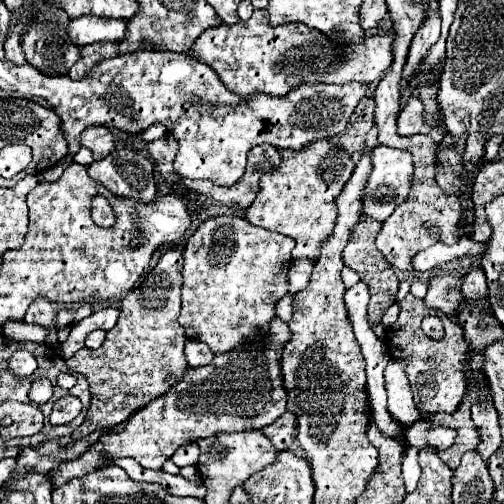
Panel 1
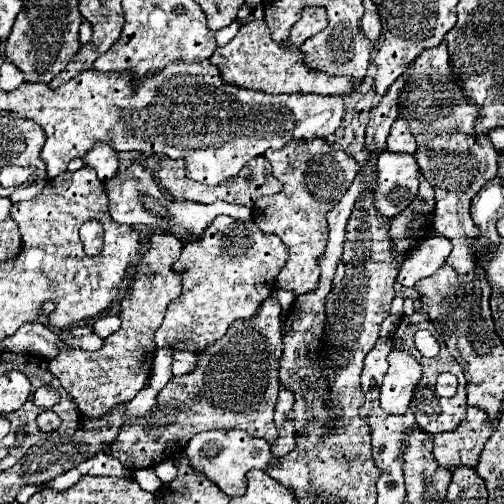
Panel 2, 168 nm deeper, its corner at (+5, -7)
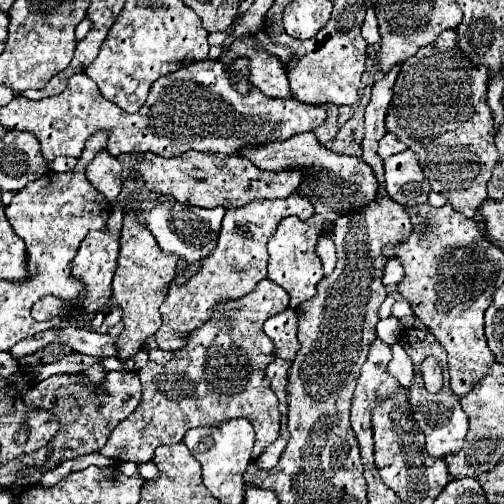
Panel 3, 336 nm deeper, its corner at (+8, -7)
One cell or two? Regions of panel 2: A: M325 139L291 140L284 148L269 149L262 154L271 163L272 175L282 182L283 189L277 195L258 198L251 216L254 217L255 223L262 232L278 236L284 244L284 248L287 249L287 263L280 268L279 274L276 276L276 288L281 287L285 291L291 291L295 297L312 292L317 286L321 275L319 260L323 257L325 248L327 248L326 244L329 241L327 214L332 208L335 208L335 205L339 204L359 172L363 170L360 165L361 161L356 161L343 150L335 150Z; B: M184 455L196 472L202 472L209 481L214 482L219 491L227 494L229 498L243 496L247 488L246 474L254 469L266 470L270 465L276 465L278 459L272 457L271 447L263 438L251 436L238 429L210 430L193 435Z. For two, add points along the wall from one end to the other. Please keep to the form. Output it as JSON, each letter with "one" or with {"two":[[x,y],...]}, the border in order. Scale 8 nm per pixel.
{"A":"one","B":"one"}

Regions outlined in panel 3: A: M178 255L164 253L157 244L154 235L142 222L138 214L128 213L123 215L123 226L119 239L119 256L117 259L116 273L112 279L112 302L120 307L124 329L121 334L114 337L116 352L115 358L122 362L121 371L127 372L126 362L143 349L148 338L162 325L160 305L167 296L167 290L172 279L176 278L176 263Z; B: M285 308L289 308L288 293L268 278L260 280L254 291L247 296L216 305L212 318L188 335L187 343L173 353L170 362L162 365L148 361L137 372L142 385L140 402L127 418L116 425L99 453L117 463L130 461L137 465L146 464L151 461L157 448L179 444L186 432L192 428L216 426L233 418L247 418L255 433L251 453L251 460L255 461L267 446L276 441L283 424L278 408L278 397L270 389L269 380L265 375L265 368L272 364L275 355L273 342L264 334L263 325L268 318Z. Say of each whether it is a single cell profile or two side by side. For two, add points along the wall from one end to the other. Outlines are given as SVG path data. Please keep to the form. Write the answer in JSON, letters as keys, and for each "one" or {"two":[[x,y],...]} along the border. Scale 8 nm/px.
{"A":"one","B":"one"}

